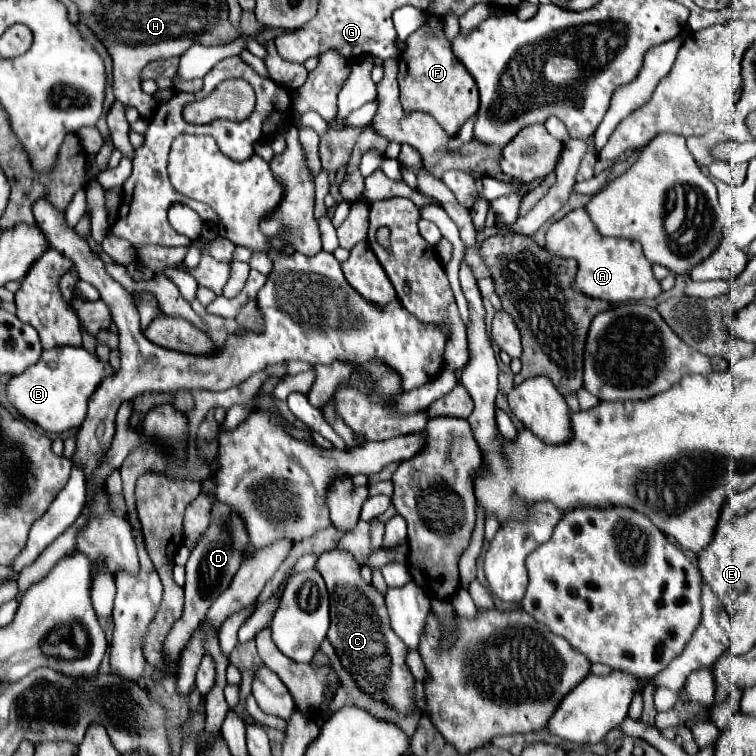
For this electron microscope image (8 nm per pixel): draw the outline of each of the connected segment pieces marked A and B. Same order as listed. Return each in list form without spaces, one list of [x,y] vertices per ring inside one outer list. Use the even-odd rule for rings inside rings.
[[[575,208],[573,212],[549,226],[545,234],[545,250],[559,258],[575,258],[579,264],[573,278],[573,290],[589,298],[605,300],[611,304],[611,308],[629,300],[649,300],[661,294],[661,286],[651,272],[651,264],[645,258],[641,244],[633,240],[601,236],[585,208]]]
[[[59,346],[45,350],[41,360],[27,368],[21,376],[13,376],[7,384],[9,402],[31,422],[45,432],[61,434],[65,430],[79,428],[87,416],[87,402],[103,378],[113,376],[109,362],[99,360],[83,346]]]

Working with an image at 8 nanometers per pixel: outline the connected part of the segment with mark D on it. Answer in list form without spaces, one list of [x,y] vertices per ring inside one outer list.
[[[215,498],[213,506],[211,506],[209,530],[205,530],[205,538],[201,538],[201,542],[191,550],[191,556],[189,556],[187,566],[185,566],[187,568],[185,610],[165,640],[165,650],[167,650],[169,658],[177,658],[177,654],[183,648],[183,644],[187,642],[187,638],[199,626],[201,618],[205,618],[213,600],[217,600],[217,594],[227,590],[229,582],[233,580],[233,574],[239,570],[239,566],[243,562],[245,550],[249,550],[249,538],[245,534],[245,522],[241,522],[239,514],[231,506],[225,506],[223,502],[219,502]]]

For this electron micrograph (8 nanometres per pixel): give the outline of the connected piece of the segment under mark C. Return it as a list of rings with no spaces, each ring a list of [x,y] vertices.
[[[343,550],[323,554],[315,568],[325,578],[329,590],[331,626],[327,638],[337,650],[337,656],[341,658],[345,670],[355,678],[363,692],[385,700],[387,704],[393,704],[399,712],[413,712],[415,680],[405,664],[407,646],[401,642],[401,638],[397,638],[397,634],[389,626],[383,596],[371,584],[365,584],[361,580],[357,560]]]

